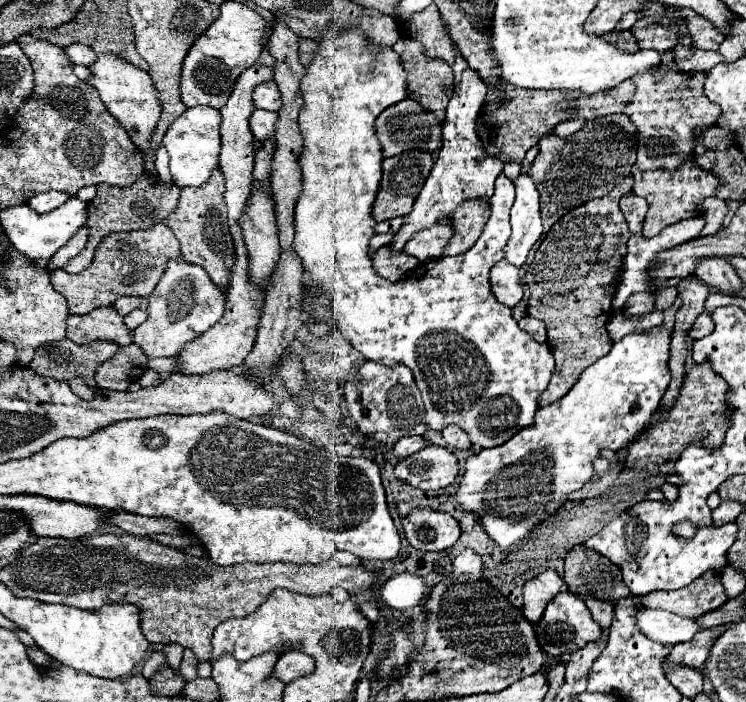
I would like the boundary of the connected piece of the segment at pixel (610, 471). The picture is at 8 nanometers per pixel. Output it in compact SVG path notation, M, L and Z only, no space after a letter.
M623 456L619 458L619 464L611 464L605 458L599 458L599 462L594 462L593 465L594 473L590 482L580 490L571 493L568 498L579 501L603 494L613 484L619 472L623 470Z

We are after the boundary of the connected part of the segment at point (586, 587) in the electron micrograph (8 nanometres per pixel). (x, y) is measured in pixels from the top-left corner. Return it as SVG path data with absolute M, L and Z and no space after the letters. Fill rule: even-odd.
M573 546L567 552L563 580L569 592L583 598L593 596L597 600L617 602L631 594L625 582L619 582L619 568L587 546Z

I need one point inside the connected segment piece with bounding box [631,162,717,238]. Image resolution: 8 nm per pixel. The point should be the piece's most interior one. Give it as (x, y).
(673, 195)

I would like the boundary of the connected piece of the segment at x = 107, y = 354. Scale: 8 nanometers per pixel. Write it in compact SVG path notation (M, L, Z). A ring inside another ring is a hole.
M59 340L59 342L47 342L37 348L35 358L31 360L29 368L37 372L39 376L49 376L53 380L71 380L75 376L85 376L87 384L97 390L97 384L93 380L95 370L103 364L103 360L109 360L119 350L119 344L113 344L111 340L93 340L89 344L73 344L71 340Z

